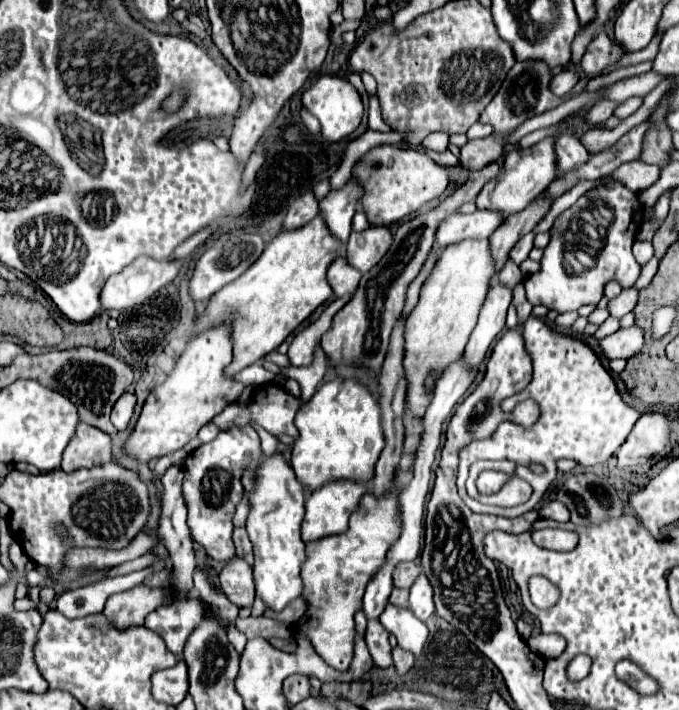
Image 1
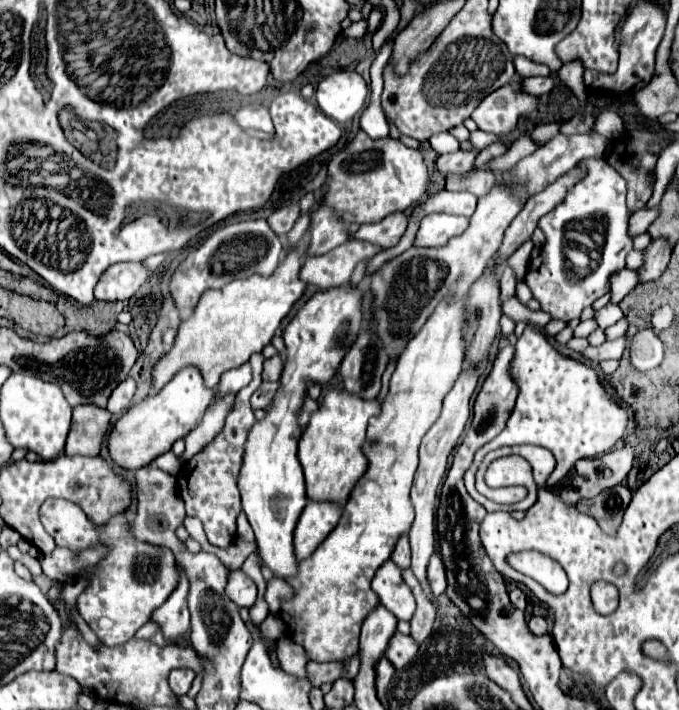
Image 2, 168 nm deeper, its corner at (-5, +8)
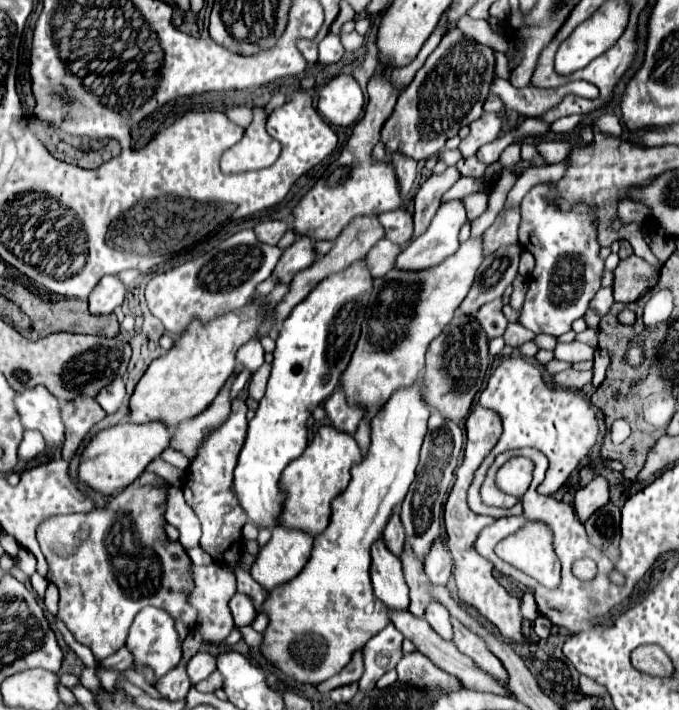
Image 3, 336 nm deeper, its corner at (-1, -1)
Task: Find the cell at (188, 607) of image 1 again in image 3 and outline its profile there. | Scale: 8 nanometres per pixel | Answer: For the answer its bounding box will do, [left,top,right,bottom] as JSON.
[101,647,133,671]

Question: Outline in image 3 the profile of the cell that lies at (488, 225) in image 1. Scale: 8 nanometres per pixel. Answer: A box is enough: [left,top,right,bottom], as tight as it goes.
[395,199,465,269]

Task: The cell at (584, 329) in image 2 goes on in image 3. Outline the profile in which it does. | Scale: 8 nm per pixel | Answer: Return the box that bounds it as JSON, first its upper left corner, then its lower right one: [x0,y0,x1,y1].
[555,341,593,363]

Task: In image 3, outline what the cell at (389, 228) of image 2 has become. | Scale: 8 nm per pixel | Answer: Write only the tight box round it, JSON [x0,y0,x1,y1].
[379,209,413,245]

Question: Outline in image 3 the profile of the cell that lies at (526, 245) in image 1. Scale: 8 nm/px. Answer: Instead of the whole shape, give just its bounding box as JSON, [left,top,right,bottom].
[477,299,507,339]

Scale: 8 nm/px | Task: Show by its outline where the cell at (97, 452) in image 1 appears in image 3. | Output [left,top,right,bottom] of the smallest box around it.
[61,399,105,461]

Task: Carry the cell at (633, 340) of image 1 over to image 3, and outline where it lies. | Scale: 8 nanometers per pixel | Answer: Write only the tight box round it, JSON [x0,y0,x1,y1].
[553,367,593,389]

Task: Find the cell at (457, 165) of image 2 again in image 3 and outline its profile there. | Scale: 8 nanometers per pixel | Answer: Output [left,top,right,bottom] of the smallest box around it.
[413,167,461,239]

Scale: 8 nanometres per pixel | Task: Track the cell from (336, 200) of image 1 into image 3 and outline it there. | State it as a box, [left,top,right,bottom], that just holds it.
[273,237,317,283]

